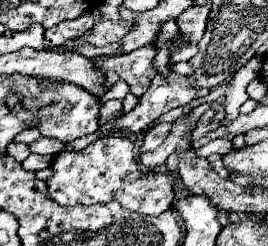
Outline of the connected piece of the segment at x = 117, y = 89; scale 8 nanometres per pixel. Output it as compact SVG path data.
M118 81L104 97L102 97L102 103L108 101L108 99L124 99L124 95L128 93L128 85L124 81Z

